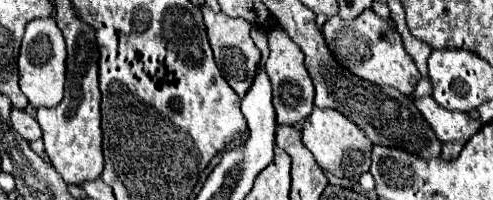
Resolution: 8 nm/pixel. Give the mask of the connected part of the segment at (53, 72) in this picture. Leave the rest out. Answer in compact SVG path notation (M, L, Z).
M54 16L32 20L26 26L22 46L20 46L20 58L18 58L18 74L20 74L20 90L28 98L28 102L34 108L46 106L52 108L60 104L64 96L64 82L66 82L66 44L62 32L56 28Z

